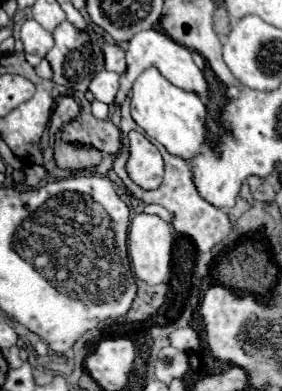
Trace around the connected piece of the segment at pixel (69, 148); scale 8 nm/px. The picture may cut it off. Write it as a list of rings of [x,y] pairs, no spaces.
[[[56,139],[54,143],[54,159],[60,169],[90,169],[102,161],[102,155],[94,147],[66,143]]]

